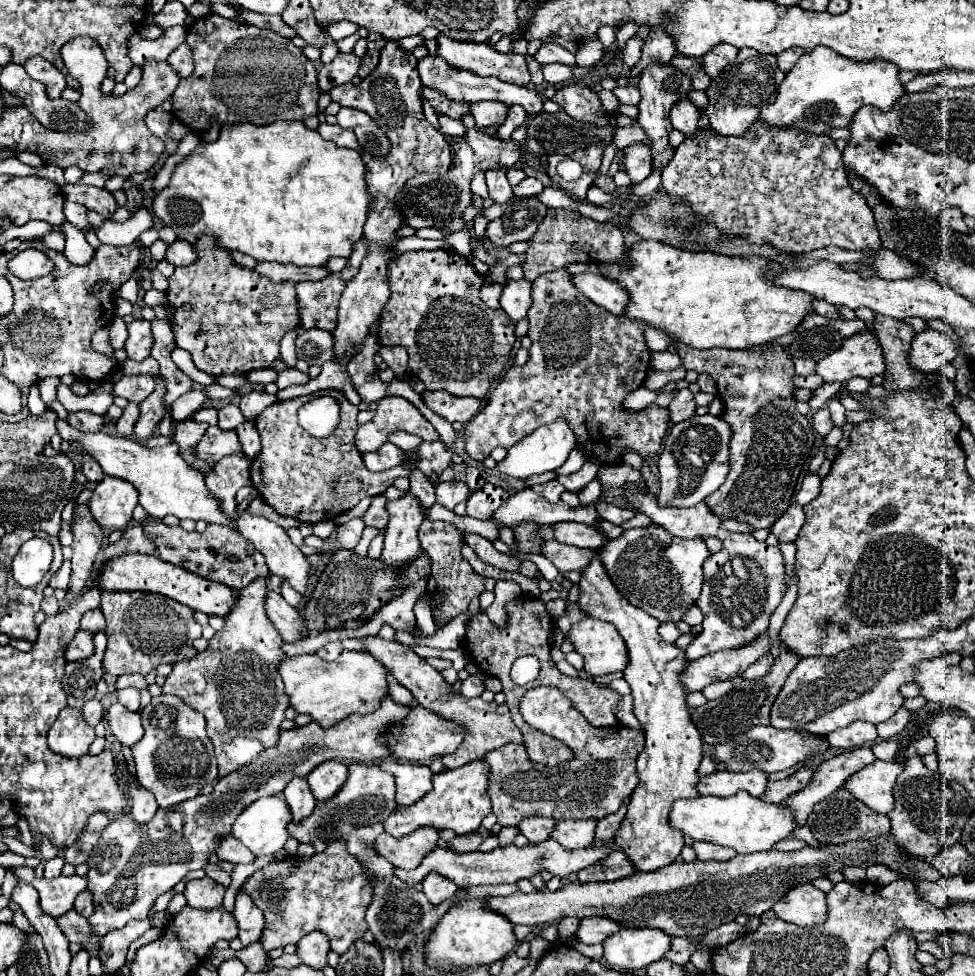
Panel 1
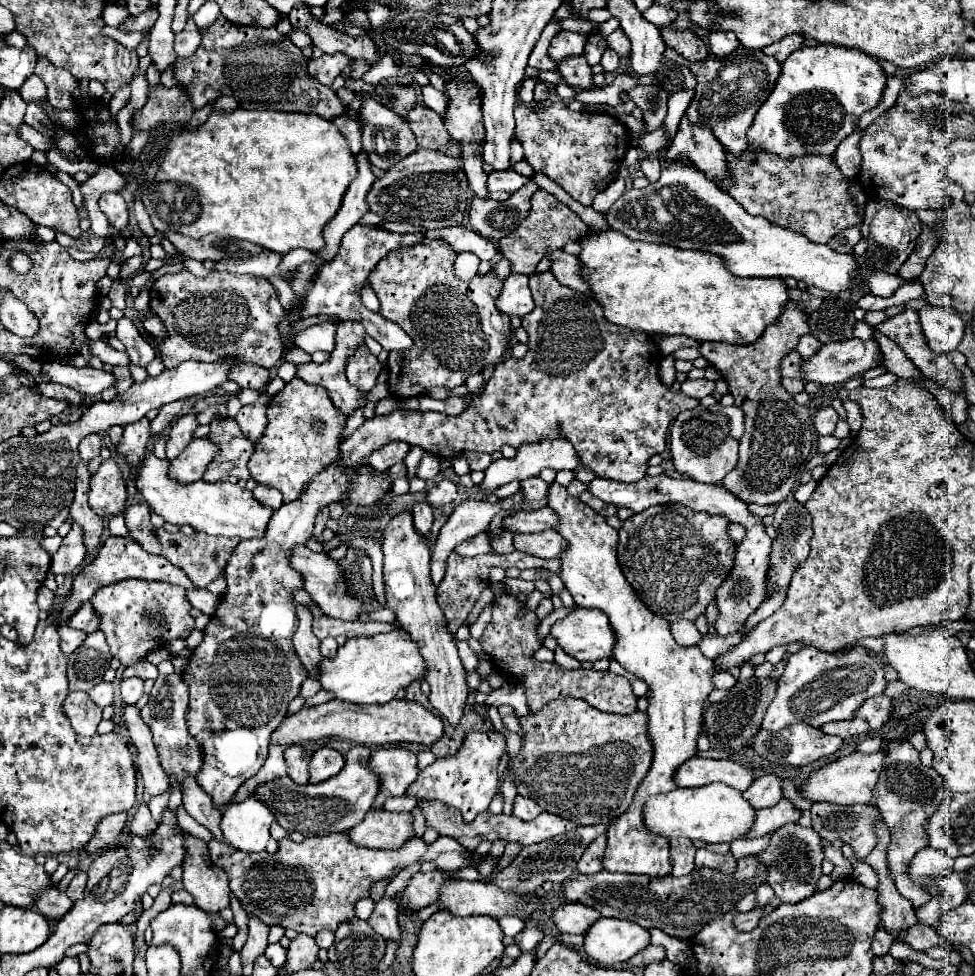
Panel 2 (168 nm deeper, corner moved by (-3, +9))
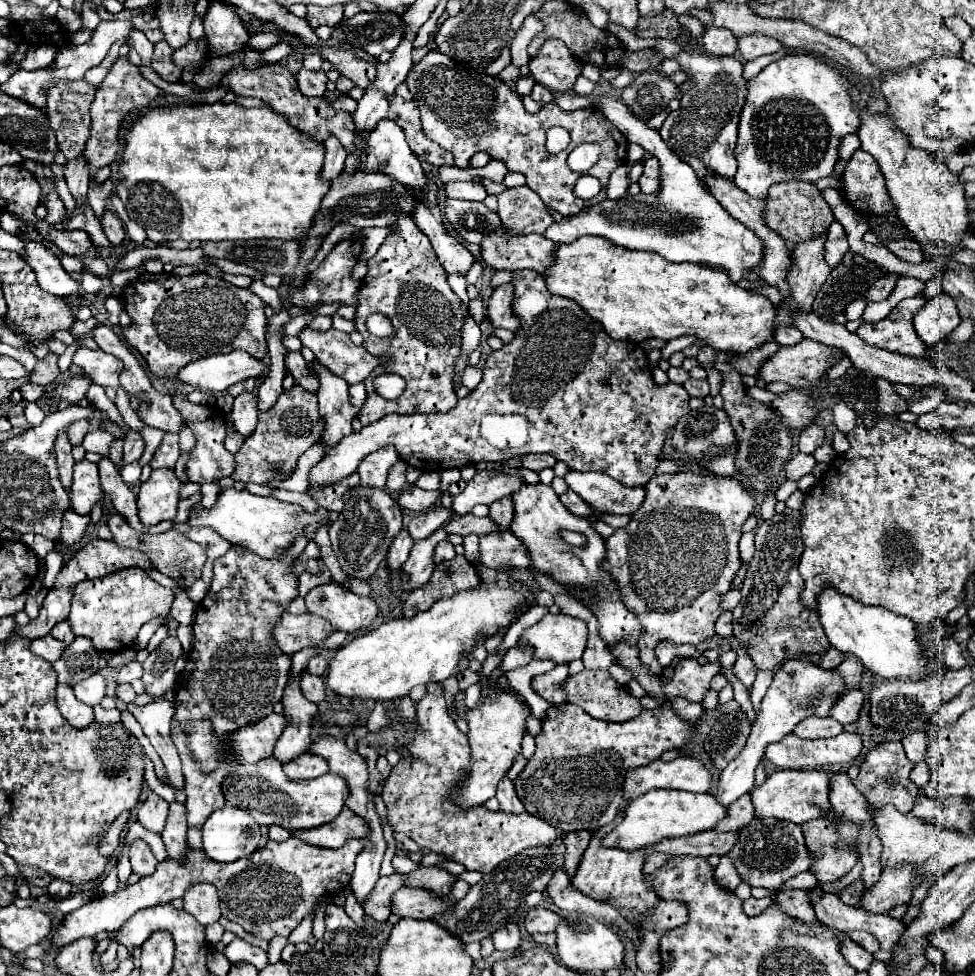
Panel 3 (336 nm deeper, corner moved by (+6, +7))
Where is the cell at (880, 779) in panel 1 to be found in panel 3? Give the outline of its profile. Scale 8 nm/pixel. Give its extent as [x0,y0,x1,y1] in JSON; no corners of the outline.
[752,770,838,824]

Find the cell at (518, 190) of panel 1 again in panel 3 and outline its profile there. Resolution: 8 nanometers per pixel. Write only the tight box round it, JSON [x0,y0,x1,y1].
[446,182,488,202]

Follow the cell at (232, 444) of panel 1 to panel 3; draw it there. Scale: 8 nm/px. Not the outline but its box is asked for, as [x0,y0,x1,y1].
[138,468,184,528]

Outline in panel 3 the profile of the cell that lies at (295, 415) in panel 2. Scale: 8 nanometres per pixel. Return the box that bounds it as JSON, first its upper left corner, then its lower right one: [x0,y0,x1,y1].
[232,384,324,486]

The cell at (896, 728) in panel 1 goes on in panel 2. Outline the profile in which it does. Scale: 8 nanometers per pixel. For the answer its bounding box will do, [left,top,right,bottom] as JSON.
[855,694,893,730]

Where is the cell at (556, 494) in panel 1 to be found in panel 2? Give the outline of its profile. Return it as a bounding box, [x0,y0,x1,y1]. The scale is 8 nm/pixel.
[519,476,549,512]

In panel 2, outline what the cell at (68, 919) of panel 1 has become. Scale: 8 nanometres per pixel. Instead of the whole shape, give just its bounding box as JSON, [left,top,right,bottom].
[35,888,73,920]

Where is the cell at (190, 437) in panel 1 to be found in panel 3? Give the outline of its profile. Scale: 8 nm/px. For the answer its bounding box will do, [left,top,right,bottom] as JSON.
[152,434,180,468]

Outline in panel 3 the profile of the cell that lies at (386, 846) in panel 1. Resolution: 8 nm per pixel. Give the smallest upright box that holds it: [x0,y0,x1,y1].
[294,808,370,848]

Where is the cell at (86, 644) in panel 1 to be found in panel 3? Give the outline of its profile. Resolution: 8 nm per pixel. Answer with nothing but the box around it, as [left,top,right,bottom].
[32,634,66,662]

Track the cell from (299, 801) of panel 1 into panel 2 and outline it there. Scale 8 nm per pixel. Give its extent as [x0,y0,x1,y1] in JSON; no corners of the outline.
[285,744,313,784]

